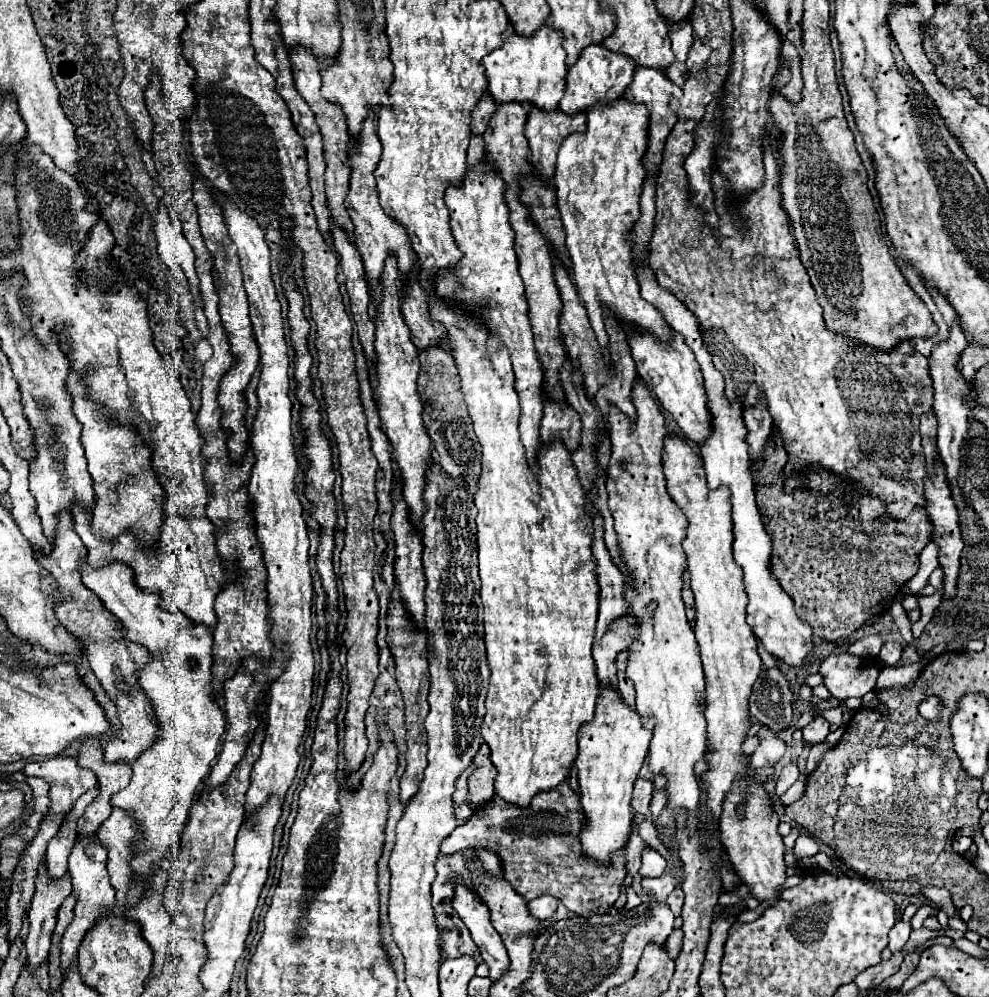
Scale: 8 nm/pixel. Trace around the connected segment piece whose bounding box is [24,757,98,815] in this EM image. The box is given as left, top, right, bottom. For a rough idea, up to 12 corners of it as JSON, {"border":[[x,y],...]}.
{"border":[[74,757],[30,761],[50,785],[50,813],[68,813],[98,783]]}

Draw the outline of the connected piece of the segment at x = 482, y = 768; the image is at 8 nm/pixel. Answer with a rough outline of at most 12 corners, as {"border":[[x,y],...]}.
{"border":[[482,743],[468,777],[468,803],[476,811],[494,797],[496,767]]}

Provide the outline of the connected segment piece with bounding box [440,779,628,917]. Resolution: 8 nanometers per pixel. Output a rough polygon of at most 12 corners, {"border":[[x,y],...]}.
{"border":[[568,779],[520,809],[484,805],[442,841],[492,849],[528,901],[606,915],[628,875],[580,853]]}

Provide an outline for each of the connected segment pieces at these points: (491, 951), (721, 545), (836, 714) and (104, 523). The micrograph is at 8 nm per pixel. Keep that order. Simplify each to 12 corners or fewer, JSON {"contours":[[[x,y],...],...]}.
{"contours":[[[456,881],[452,907],[490,967],[490,979],[510,961],[490,923],[490,909],[464,881]],[[664,437],[668,493],[696,597],[712,751],[706,811],[718,821],[750,729],[762,669],[732,557],[728,489]],[[826,709],[818,713],[828,723],[844,727],[842,709]],[[70,373],[94,479],[92,529],[104,541],[136,529],[152,541],[164,493],[148,449],[112,425]]]}

